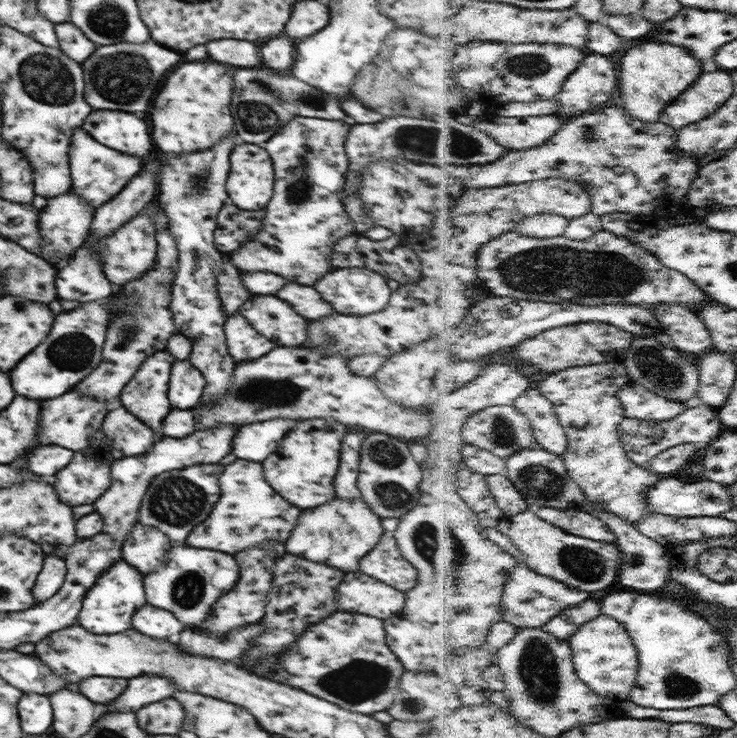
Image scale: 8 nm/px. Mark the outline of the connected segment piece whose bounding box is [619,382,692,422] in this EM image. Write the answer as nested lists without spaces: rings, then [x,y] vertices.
[[[630,382],[619,392],[622,399],[622,405],[626,409],[626,416],[630,418],[641,418],[642,420],[672,420],[680,416],[686,408],[692,405],[686,405],[679,400],[670,400],[643,384]]]

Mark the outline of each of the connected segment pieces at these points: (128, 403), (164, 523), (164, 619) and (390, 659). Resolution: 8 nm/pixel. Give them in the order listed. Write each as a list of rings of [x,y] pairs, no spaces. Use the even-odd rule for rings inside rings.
[[[158,351],[152,356],[149,356],[138,372],[134,374],[132,380],[128,382],[128,386],[122,390],[121,398],[123,408],[130,410],[130,414],[139,418],[148,428],[151,428],[155,434],[155,440],[162,440],[165,434],[163,433],[163,420],[171,411],[172,405],[167,397],[169,389],[169,378],[171,368],[177,358],[174,358],[168,351]]]
[[[199,464],[159,474],[150,481],[139,508],[139,522],[161,530],[171,541],[184,542],[194,526],[204,522],[220,498],[218,478],[225,465]]]
[[[146,604],[139,608],[131,621],[132,629],[140,634],[146,634],[156,640],[168,640],[176,643],[180,634],[186,629],[182,622],[176,619],[168,610],[162,610]]]
[[[350,612],[332,614],[330,618],[322,620],[320,624],[310,626],[302,634],[302,640],[294,642],[294,646],[286,654],[282,654],[282,658],[278,658],[278,682],[306,690],[308,694],[314,694],[322,700],[334,702],[346,710],[364,715],[386,711],[392,706],[402,677],[400,670],[404,670],[402,662],[384,642],[382,620]]]

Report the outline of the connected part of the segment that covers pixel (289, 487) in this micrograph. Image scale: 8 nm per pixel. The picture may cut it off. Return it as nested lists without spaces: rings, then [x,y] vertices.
[[[321,418],[314,420],[304,420],[298,422],[290,434],[281,440],[282,446],[278,446],[278,456],[276,452],[270,454],[262,462],[264,466],[264,476],[270,486],[282,494],[292,506],[298,508],[314,508],[330,502],[336,492],[334,492],[334,476],[338,472],[338,460],[340,460],[340,444],[346,434],[346,426]]]

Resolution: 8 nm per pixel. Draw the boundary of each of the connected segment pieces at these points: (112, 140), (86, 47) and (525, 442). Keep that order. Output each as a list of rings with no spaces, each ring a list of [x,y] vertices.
[[[93,110],[84,119],[82,130],[96,138],[99,144],[114,148],[118,153],[148,156],[152,150],[148,124],[135,113]]]
[[[69,20],[55,24],[55,33],[59,49],[76,62],[83,63],[97,49],[96,44]]]
[[[515,405],[492,406],[472,415],[464,426],[464,434],[467,443],[491,450],[505,459],[525,448],[538,446],[533,422]]]

